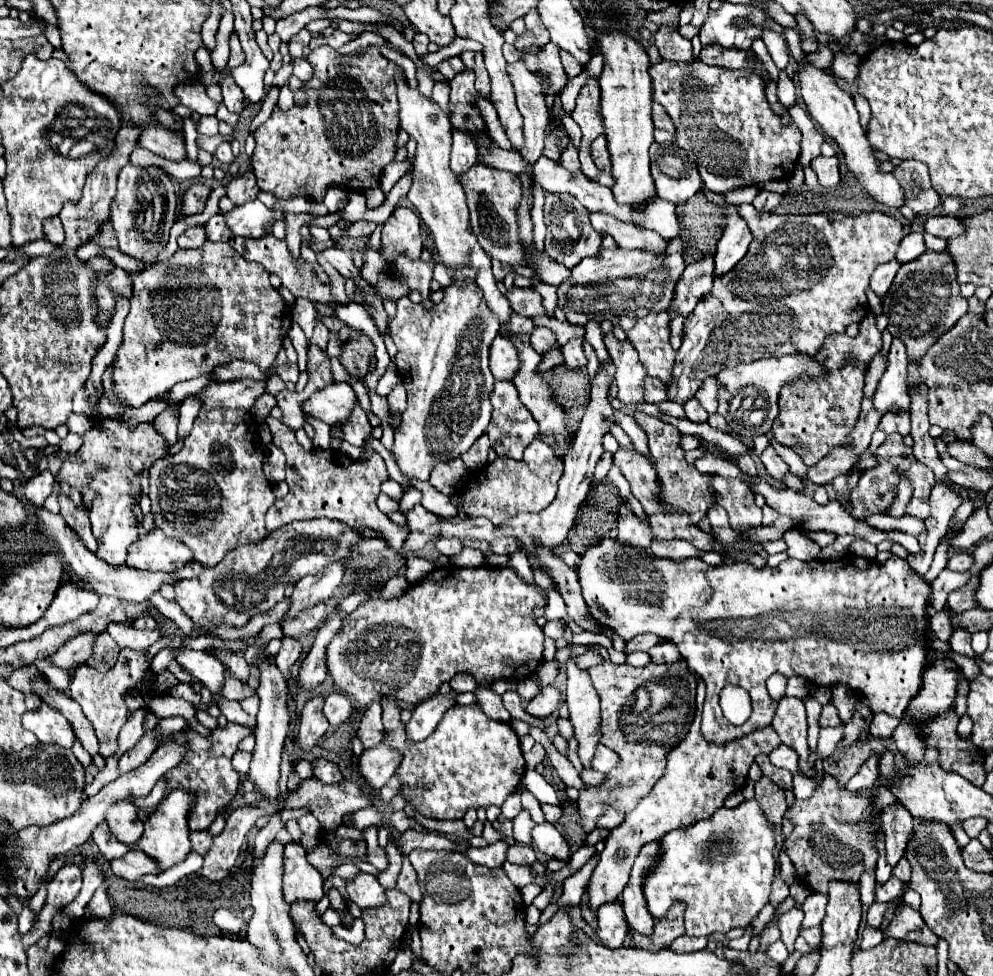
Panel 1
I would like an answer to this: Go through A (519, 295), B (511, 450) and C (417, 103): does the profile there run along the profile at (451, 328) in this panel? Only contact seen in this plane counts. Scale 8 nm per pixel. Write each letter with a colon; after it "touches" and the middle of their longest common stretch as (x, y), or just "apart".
A: apart
B: touches (491, 405)
C: touches (480, 291)

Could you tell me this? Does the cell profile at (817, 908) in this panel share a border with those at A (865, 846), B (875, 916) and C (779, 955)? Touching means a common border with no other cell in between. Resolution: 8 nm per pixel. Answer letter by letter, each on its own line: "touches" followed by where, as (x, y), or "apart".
A: touches (819, 892)
B: apart
C: apart

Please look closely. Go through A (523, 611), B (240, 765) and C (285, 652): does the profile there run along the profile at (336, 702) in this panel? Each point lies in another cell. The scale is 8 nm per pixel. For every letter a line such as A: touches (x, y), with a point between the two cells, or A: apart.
A: touches (344, 693)
B: apart
C: apart

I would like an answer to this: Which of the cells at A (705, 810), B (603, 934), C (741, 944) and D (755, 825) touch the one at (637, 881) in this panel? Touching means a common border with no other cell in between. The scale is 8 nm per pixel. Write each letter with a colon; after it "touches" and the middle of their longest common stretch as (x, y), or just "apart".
A: touches (633, 865)
B: touches (624, 914)
C: apart
D: touches (644, 894)

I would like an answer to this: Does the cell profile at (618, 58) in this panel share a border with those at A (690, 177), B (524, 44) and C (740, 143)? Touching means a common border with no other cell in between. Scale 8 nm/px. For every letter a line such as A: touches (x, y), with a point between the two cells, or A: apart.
A: touches (650, 169)
B: apart
C: touches (651, 83)

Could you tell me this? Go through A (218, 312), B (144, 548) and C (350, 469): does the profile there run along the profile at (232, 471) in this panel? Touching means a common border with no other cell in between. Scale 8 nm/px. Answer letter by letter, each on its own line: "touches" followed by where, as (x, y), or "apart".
A: apart
B: touches (176, 540)
C: touches (265, 515)

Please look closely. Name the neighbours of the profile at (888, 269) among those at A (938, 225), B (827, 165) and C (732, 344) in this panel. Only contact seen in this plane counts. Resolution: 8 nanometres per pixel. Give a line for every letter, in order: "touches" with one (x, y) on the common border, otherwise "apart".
A: apart
B: apart
C: touches (875, 268)

